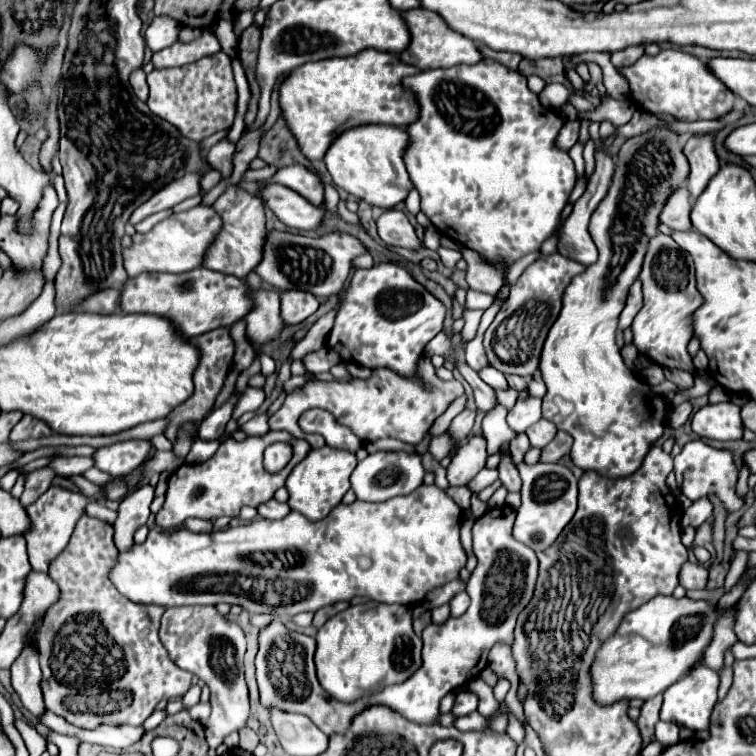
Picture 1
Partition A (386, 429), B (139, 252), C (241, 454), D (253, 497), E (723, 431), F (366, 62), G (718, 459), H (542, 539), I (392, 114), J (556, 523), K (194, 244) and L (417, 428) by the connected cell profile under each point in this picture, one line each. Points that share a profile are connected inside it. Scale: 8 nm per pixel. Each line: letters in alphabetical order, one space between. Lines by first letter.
A L
B K
C D
E
F I
G
H J

